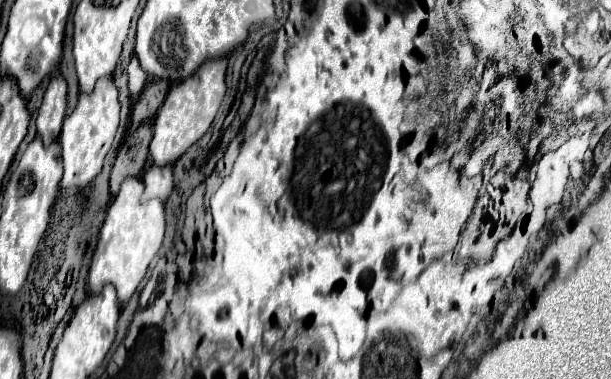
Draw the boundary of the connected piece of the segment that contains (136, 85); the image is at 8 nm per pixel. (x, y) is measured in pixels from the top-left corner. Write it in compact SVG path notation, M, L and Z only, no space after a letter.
M137 57L131 59L131 63L129 63L129 67L127 67L127 73L129 73L129 93L135 97L135 95L139 95L139 93L143 91L145 79L147 79L147 75L145 75L145 71L141 69Z

